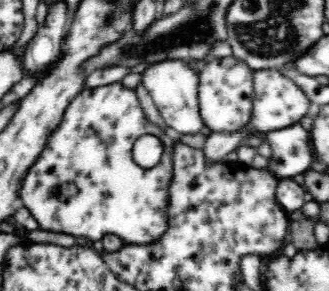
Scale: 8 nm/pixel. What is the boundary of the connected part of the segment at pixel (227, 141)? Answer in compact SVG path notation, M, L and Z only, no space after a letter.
M248 125L243 128L243 132L210 132L206 137L204 147L202 149L204 160L208 164L217 164L225 160L225 156L229 152L237 150L241 136L247 134L257 135L252 126Z

